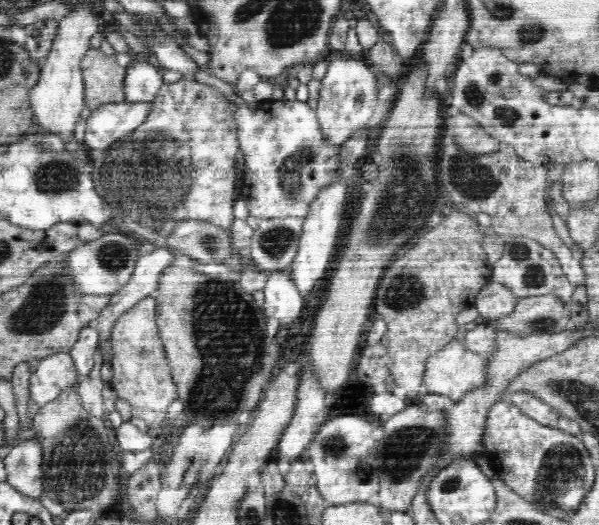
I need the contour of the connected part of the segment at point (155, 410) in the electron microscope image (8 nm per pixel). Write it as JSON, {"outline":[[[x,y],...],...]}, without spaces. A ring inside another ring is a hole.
{"outline":[[[153,295],[144,297],[126,313],[122,313],[116,321],[111,333],[111,365],[113,368],[113,378],[110,383],[119,397],[125,399],[131,405],[131,415],[142,419],[148,427],[165,427],[166,413],[168,407],[178,397],[176,395],[176,385],[172,380],[170,364],[163,346],[159,329],[157,326],[157,301]]]}

